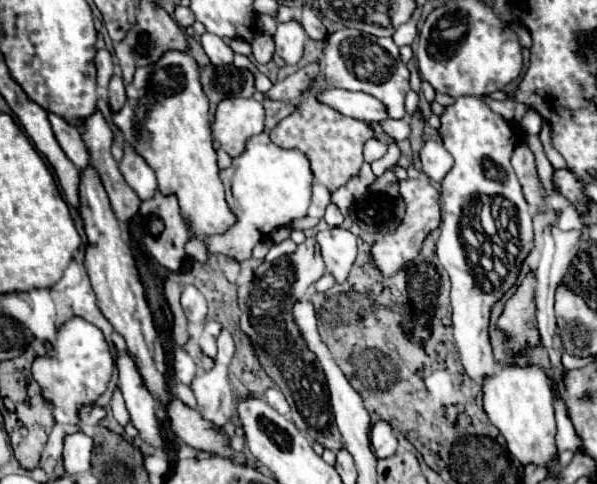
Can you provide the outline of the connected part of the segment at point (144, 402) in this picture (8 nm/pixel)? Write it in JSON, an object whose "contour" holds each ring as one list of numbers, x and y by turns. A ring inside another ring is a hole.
{"contour":[[118,353,116,357,116,367,118,367,118,389,122,391,126,399,126,407,130,411,130,421,138,429,140,437,154,445,162,447,162,435,160,435,160,423,154,415,156,399,152,393,146,389,136,363,130,359,128,353]]}

